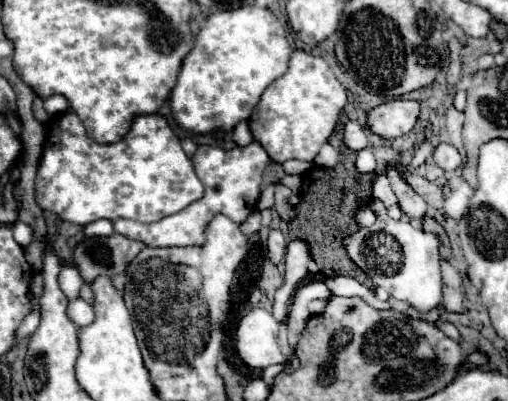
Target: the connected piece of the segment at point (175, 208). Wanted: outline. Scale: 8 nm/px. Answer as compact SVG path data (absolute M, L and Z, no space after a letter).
M71 111L61 113L47 123L43 155L35 177L35 201L43 211L53 211L61 219L79 225L87 225L97 219L115 221L121 217L135 221L159 221L167 215L179 213L203 195L205 187L201 185L191 159L185 155L179 137L169 127L169 121L159 113L135 117L129 133L111 145L101 145L89 139L81 119Z

